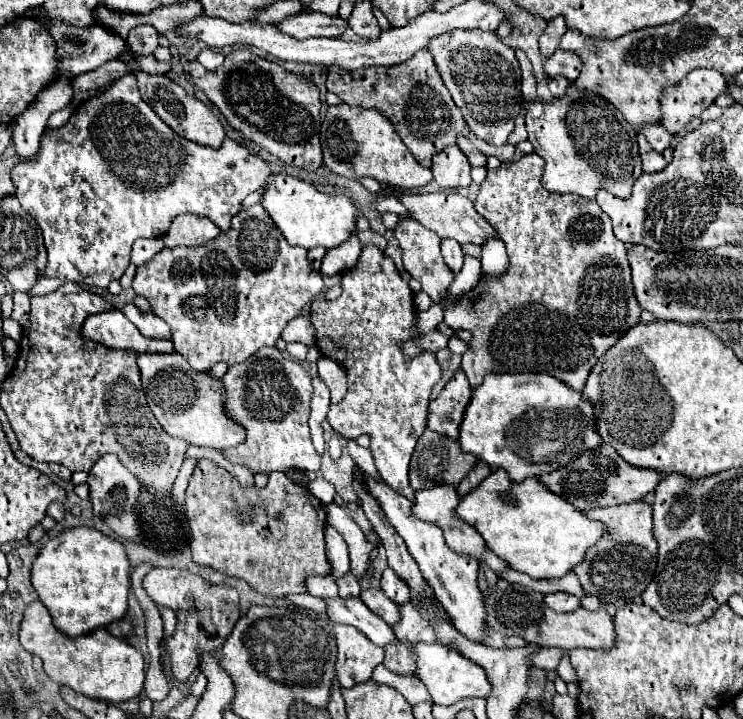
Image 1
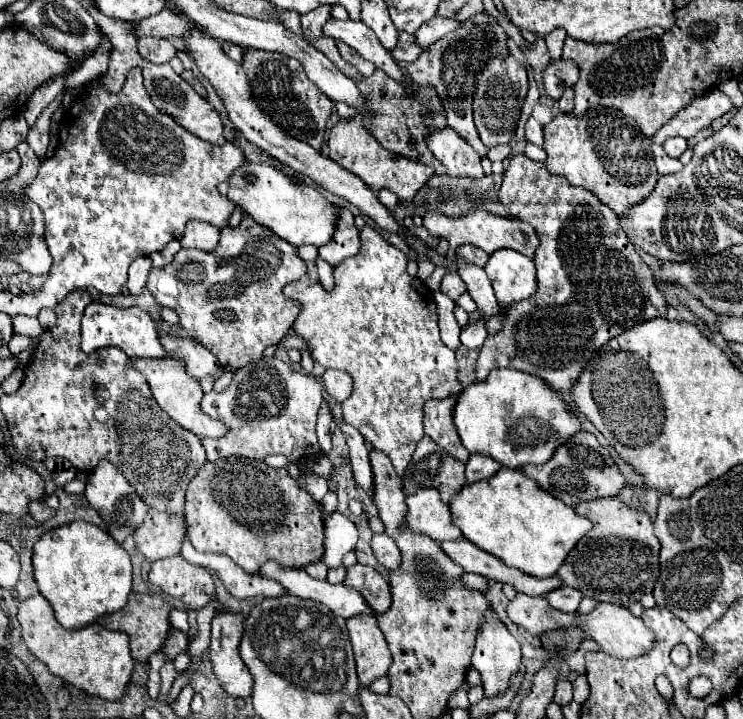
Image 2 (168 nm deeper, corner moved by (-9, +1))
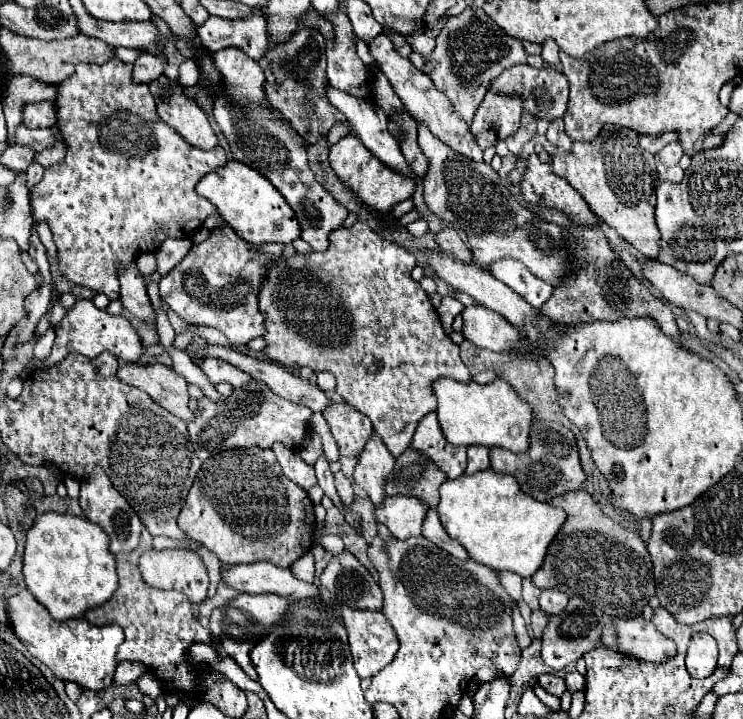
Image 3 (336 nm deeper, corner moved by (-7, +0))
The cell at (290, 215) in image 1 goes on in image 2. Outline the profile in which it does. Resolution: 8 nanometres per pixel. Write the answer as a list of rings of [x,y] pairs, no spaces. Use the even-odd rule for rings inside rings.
[[[245,163],[235,169],[227,181],[219,183],[217,189],[237,209],[241,209],[245,217],[253,219],[261,227],[267,227],[291,245],[325,245],[335,229],[335,211],[339,207],[329,203],[315,187],[295,183],[287,175],[275,171],[271,165]]]

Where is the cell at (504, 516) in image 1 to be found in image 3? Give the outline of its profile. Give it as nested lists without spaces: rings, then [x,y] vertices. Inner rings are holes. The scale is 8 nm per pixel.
[[[495,470],[447,480],[439,494],[437,514],[449,536],[459,540],[475,562],[495,570],[511,570],[521,578],[531,578],[541,568],[549,542],[565,524],[561,508],[529,498],[513,476],[497,474]]]

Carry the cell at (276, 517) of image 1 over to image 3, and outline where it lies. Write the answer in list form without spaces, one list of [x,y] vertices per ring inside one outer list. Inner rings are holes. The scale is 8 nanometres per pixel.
[[[251,448],[247,452],[225,450],[203,462],[189,490],[189,496],[185,498],[185,504],[179,512],[179,528],[187,534],[187,538],[203,544],[213,554],[217,554],[217,558],[223,564],[233,566],[233,564],[253,564],[257,560],[259,562],[267,560],[275,566],[289,568],[309,550],[305,534],[313,534],[315,516],[307,492],[283,476],[273,450],[261,450],[261,448],[259,450]]]

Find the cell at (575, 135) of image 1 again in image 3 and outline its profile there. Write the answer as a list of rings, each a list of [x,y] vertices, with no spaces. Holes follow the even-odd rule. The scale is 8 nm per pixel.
[[[605,126],[605,130],[601,130],[601,134],[593,140],[593,142],[573,142],[571,150],[565,152],[561,148],[555,150],[553,160],[551,160],[551,168],[557,176],[565,178],[589,204],[589,208],[611,228],[615,228],[619,232],[621,238],[625,238],[627,242],[631,242],[639,252],[643,252],[645,256],[653,258],[657,256],[659,250],[659,230],[655,224],[655,188],[659,184],[657,178],[657,170],[655,170],[655,156],[641,150],[637,146],[637,132],[629,130],[629,128],[619,128],[619,126]]]

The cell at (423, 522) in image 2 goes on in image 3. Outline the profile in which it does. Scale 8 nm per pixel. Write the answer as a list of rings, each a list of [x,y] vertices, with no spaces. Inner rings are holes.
[[[387,496],[383,506],[375,508],[377,522],[385,524],[399,540],[421,536],[427,512],[429,506],[425,506],[425,502],[409,496]]]

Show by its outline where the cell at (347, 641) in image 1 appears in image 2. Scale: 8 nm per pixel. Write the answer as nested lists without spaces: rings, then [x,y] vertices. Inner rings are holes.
[[[355,615],[347,619],[349,639],[355,653],[357,675],[361,685],[369,685],[373,679],[385,677],[391,667],[391,653],[373,615]]]

